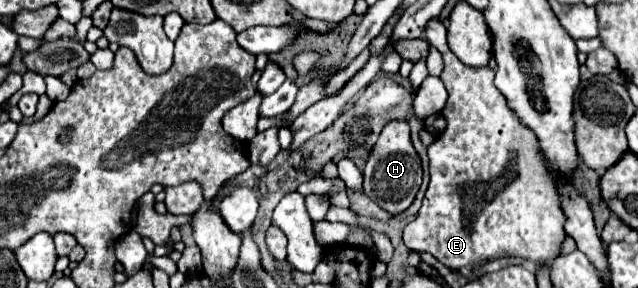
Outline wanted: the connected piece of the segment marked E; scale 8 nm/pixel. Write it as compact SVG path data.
M432 18L432 22L428 22L428 26L426 26L426 30L424 30L424 38L426 38L434 48L438 48L438 52L442 54L444 64L446 64L440 78L442 78L442 82L444 82L444 86L446 86L446 90L448 90L448 104L446 104L446 108L442 110L442 114L444 114L448 126L446 126L446 130L434 140L434 144L428 146L428 156L430 156L430 184L428 184L428 190L426 190L426 196L424 196L424 204L422 204L420 212L418 212L418 218L412 222L412 234L414 234L414 236L412 236L412 238L414 238L412 250L432 254L438 262L442 262L442 264L448 266L448 268L462 268L462 266L474 266L474 268L476 268L476 266L482 266L482 264L486 264L490 258L494 258L494 256L498 256L498 254L504 254L504 252L506 252L506 254L512 254L512 256L526 258L526 260L530 260L530 262L534 262L534 264L538 264L538 262L550 262L550 260L558 254L558 248L560 248L562 240L566 238L566 234L564 234L564 222L566 222L566 218L564 218L564 212L562 212L562 208L560 208L560 196L558 196L558 192L556 192L556 182L552 182L554 176L546 170L542 158L538 156L536 136L534 136L528 128L524 128L524 126L518 122L518 118L516 118L516 116L512 114L512 110L508 108L506 98L496 90L496 86L494 86L494 70L492 70L492 68L488 68L488 66L484 66L484 68L464 66L464 64L452 54L452 50L450 50L448 44L446 44L446 28L444 28L444 24L440 22L440 18Z

